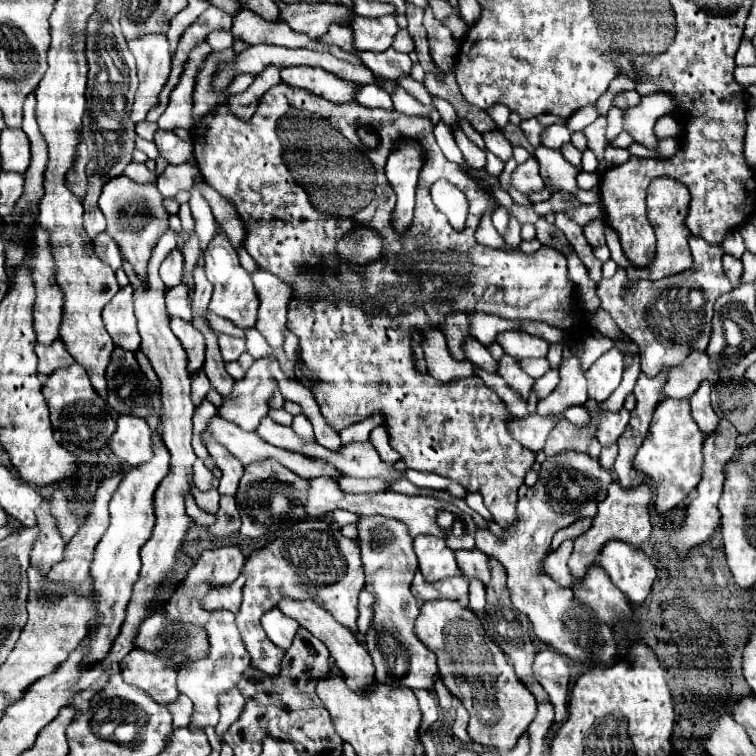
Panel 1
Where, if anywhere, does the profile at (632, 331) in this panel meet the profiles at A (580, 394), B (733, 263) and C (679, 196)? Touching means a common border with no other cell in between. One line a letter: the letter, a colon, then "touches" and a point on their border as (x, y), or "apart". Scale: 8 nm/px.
A: apart
B: touches (725, 272)
C: touches (672, 275)

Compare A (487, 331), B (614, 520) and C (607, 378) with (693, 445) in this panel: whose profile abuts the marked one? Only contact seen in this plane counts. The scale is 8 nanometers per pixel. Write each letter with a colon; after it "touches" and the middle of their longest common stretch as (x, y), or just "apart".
A: apart
B: touches (652, 494)
C: apart

